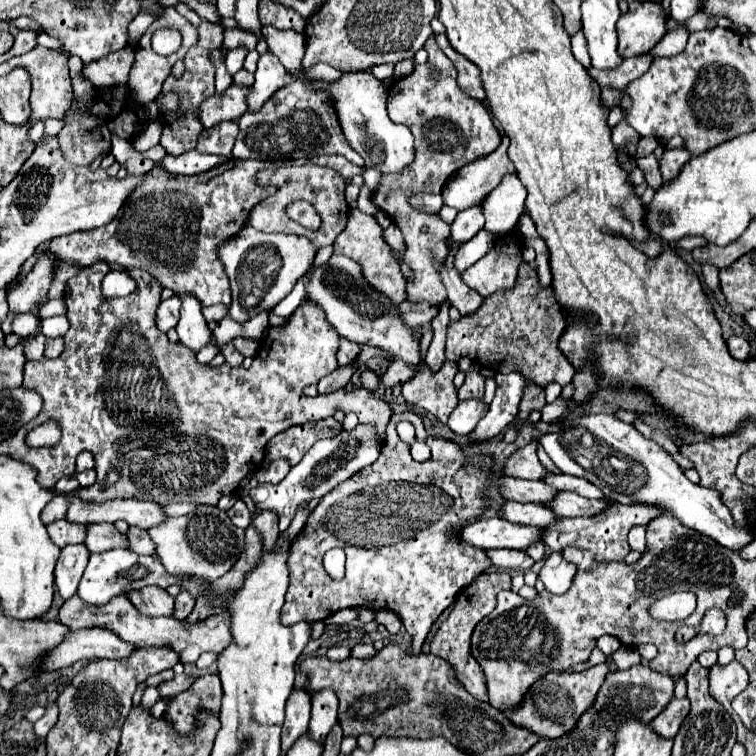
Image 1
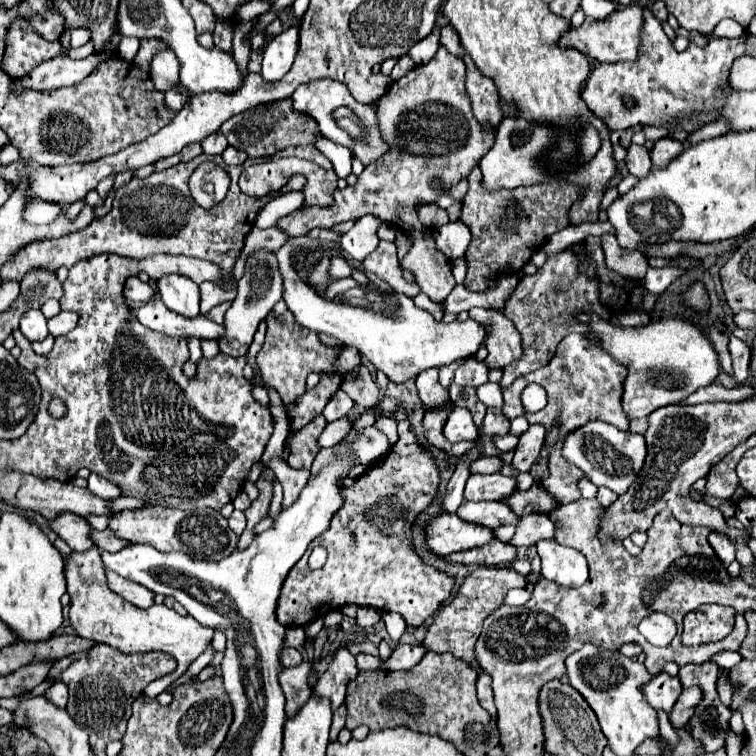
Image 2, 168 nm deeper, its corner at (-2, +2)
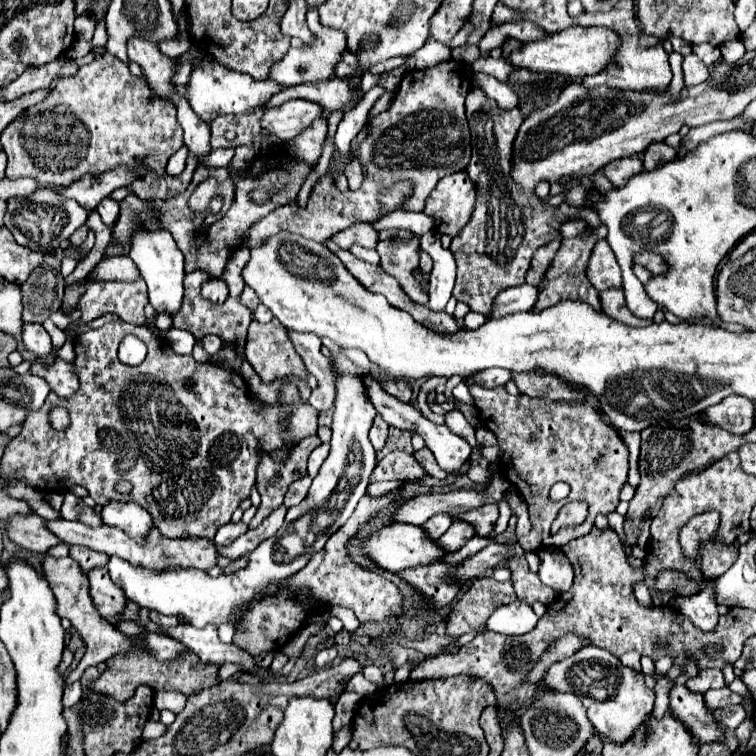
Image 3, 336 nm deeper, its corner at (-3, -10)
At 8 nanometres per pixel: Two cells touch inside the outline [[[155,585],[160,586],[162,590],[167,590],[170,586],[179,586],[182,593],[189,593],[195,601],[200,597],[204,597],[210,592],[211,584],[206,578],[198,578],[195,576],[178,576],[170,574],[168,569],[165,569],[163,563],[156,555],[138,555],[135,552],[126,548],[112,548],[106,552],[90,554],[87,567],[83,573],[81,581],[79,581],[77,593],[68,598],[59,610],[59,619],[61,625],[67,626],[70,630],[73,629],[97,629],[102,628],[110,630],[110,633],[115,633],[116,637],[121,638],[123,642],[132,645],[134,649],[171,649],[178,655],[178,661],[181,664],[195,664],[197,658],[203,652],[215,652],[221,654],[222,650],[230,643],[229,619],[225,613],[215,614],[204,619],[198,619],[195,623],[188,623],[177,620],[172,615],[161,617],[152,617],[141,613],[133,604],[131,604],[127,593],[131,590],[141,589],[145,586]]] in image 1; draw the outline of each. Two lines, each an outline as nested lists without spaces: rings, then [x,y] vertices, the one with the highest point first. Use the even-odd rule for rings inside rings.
[[[112,548],[106,552],[90,554],[77,593],[83,602],[93,606],[103,606],[115,595],[127,595],[131,590],[149,585],[160,586],[165,591],[170,586],[179,586],[182,593],[189,593],[195,601],[211,590],[211,584],[206,578],[170,574],[155,554],[138,555],[126,548]]]
[[[78,593],[68,598],[58,613],[61,625],[73,629],[102,628],[115,633],[123,642],[132,645],[134,649],[171,649],[178,655],[181,664],[195,664],[203,652],[221,654],[230,643],[229,619],[225,613],[215,614],[195,623],[177,620],[172,615],[152,617],[141,613],[126,595],[115,595],[103,606],[93,606],[81,600]]]

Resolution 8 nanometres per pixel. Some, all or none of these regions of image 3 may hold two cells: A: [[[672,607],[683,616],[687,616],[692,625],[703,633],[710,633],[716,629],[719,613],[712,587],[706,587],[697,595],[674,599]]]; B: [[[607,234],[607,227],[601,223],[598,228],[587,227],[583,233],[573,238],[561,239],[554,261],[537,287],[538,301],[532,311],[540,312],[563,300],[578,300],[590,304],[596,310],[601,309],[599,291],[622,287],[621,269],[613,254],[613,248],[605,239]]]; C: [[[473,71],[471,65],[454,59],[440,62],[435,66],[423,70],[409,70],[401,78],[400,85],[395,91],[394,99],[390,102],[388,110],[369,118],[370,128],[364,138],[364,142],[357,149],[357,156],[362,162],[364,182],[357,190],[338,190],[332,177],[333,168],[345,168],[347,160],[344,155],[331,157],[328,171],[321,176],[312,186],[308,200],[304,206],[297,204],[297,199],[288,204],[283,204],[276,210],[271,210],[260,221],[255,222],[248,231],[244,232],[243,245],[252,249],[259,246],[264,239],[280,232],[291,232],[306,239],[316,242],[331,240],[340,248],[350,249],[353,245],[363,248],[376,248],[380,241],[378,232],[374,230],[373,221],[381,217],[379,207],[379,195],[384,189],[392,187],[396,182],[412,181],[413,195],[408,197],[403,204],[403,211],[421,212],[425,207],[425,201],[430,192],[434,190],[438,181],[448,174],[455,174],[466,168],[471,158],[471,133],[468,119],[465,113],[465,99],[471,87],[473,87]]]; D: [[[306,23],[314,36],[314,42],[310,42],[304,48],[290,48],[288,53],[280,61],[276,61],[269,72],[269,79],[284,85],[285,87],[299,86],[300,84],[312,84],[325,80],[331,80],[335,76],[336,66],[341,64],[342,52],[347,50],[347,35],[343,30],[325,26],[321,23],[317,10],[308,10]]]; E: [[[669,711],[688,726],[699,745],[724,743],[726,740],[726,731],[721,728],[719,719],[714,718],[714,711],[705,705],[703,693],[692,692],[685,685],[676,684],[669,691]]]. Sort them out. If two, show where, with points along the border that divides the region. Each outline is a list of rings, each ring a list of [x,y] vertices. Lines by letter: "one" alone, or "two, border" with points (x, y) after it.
A: one
B: two, border (604, 239), (601, 238), (595, 242), (584, 270), (587, 280), (598, 291)
C: two, border (371, 222), (354, 223), (328, 238)
D: one
E: one

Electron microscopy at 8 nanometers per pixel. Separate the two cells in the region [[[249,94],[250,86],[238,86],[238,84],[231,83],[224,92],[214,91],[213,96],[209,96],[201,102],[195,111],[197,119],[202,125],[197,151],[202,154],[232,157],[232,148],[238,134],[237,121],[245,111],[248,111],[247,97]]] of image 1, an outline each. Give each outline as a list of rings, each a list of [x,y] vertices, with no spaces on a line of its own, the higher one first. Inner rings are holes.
[[[231,83],[222,93],[214,91],[213,96],[205,98],[195,111],[202,129],[212,129],[220,122],[238,121],[248,111],[249,94],[250,86],[238,86],[235,83]]]
[[[237,121],[220,122],[212,129],[202,129],[196,150],[202,154],[232,157],[232,148],[238,134]]]

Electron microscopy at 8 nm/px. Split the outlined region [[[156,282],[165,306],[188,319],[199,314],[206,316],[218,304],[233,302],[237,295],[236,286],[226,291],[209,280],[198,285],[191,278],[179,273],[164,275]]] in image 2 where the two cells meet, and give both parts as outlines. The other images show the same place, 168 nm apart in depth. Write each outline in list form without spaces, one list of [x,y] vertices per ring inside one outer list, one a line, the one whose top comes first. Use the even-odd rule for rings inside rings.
[[[179,273],[168,274],[156,281],[165,306],[180,316],[195,318],[200,314],[199,285]]]
[[[208,280],[201,282],[199,285],[199,292],[199,294],[201,294],[201,296],[199,296],[199,312],[201,315],[206,316],[208,312],[211,311],[212,308],[215,308],[215,306],[218,306],[218,304],[223,304],[223,302],[226,301],[233,302],[237,295],[237,288],[235,286],[231,290],[226,291]]]

